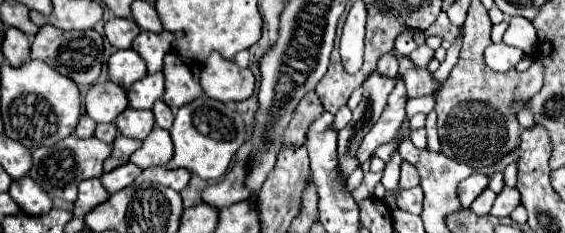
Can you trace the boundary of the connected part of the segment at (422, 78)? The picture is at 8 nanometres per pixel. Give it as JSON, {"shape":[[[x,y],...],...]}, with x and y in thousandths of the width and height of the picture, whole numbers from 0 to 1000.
{"shape":[[[731,283],[713,318],[713,343],[720,369],[722,425],[735,421],[735,412],[759,412],[759,403],[773,395],[773,378],[777,378],[777,352],[756,292]]]}

